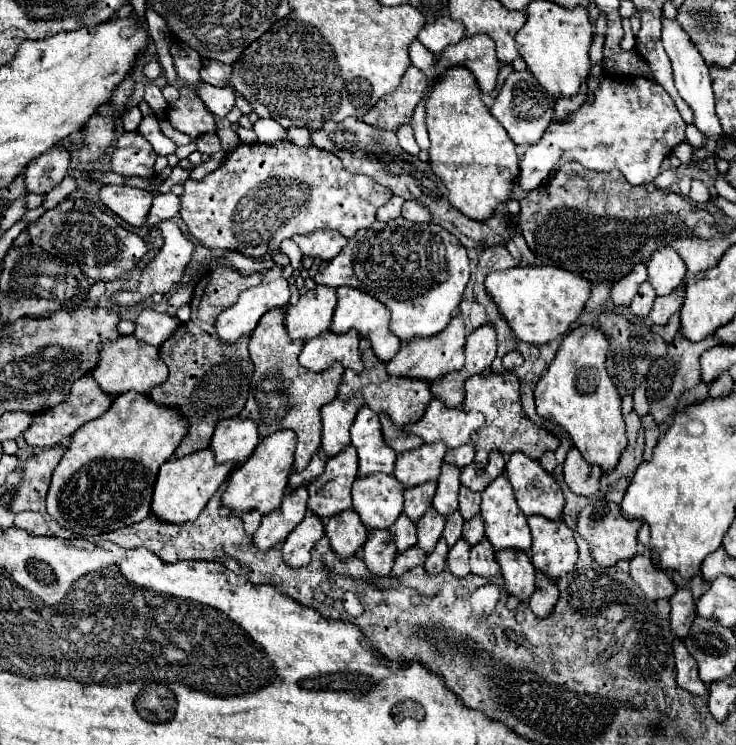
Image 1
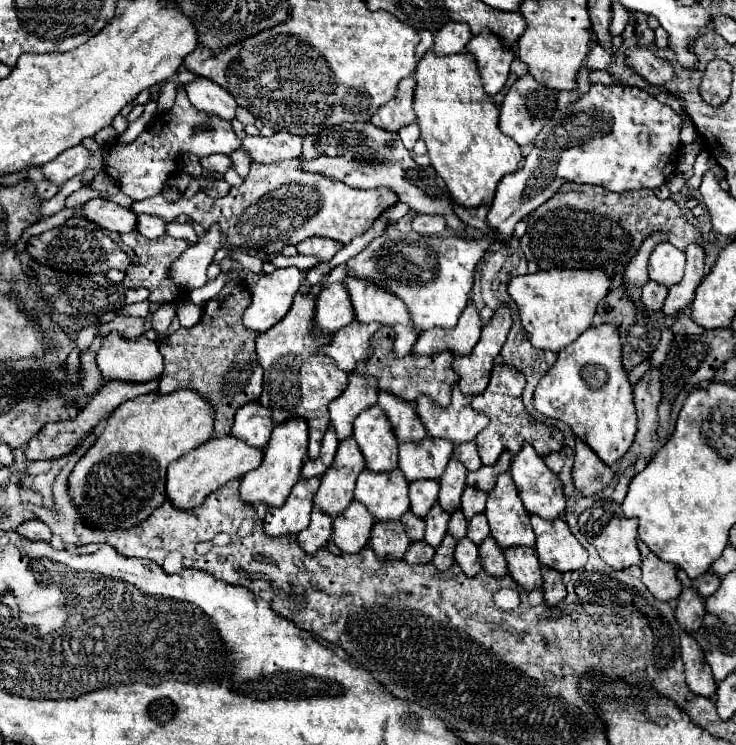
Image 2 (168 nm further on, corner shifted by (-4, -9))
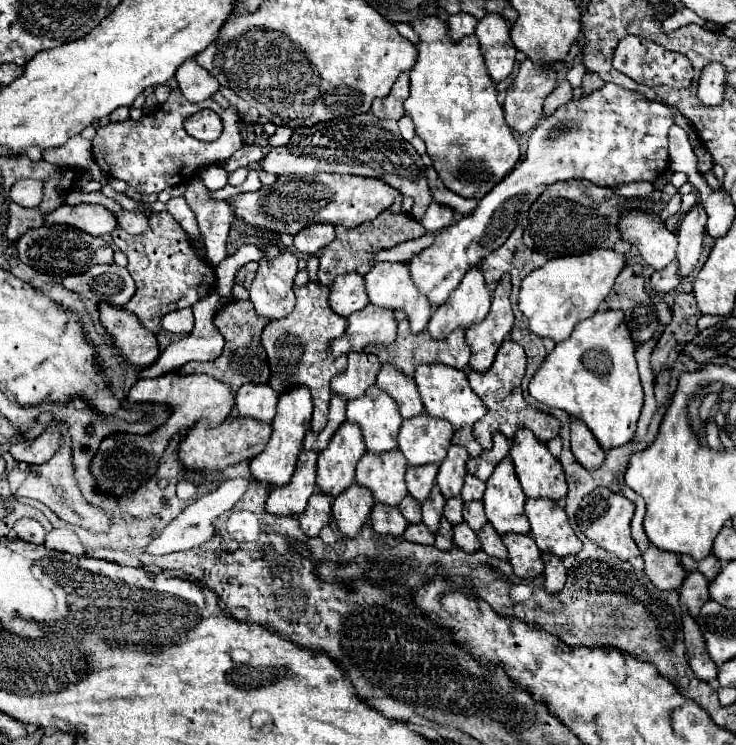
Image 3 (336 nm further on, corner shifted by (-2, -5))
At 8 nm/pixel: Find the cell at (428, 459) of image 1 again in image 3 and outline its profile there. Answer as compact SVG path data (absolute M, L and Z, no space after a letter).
M424 413L402 423L398 443L408 465L440 465L446 457L452 435L454 427L450 427L450 423Z

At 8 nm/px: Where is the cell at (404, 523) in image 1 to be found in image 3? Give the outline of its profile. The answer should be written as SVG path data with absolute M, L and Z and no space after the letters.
M406 495L406 499L402 499L402 503L400 503L400 513L404 515L404 519L408 523L418 523L420 521L420 503L416 499L412 499L410 495Z

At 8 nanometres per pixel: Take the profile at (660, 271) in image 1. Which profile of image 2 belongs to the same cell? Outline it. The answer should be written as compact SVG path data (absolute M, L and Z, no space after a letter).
M668 241L658 243L650 253L648 273L650 279L660 285L676 285L684 275L684 251L676 249Z

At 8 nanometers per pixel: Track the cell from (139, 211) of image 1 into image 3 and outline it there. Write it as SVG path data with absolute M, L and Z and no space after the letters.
M60 205L50 215L46 215L48 225L70 225L90 235L104 235L118 229L118 219L112 211L106 211L102 205Z

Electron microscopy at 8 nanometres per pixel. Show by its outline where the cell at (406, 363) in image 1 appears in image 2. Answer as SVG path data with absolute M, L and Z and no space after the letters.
M468 299L468 305L464 313L458 319L458 325L454 329L430 329L424 331L416 345L412 347L412 355L434 355L440 351L452 351L456 355L468 355L474 345L478 343L482 333L482 319L480 311Z

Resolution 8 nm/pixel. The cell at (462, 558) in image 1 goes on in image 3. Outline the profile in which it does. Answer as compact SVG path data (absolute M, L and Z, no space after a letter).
M460 523L454 527L454 543L466 551L466 553L474 553L480 549L480 543L478 543L478 537L476 533L466 525L466 523Z

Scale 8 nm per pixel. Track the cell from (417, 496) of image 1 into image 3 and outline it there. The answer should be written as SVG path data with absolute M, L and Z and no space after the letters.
M426 465L426 467L408 467L406 471L406 485L408 493L418 501L424 503L430 495L430 489L434 485L438 473L438 465Z

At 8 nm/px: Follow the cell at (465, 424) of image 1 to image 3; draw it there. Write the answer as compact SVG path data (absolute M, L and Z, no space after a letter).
M422 365L414 373L414 381L418 385L426 413L434 419L446 419L454 429L474 427L474 423L486 415L486 407L478 399L478 395L470 389L464 371L444 365Z

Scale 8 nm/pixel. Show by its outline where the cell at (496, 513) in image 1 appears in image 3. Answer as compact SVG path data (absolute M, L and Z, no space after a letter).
M504 457L486 481L486 493L482 499L486 517L498 535L530 533L530 523L524 515L524 501L526 497L516 479L512 459Z

